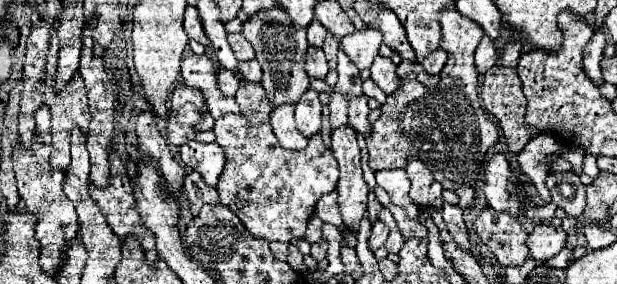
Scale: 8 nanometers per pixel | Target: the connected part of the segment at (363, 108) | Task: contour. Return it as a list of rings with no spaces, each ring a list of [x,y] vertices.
[[[364,94],[348,100],[348,120],[350,120],[352,128],[356,128],[364,136],[368,136],[368,130],[370,130],[370,124],[368,124],[368,98]]]

